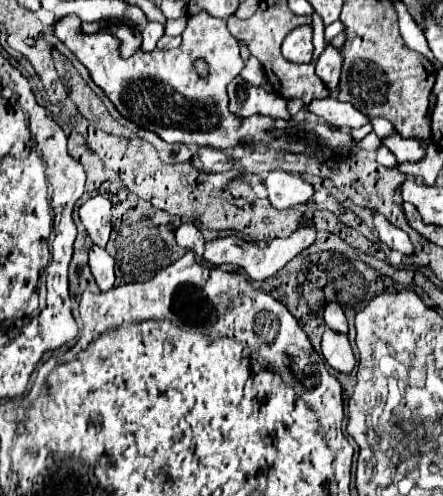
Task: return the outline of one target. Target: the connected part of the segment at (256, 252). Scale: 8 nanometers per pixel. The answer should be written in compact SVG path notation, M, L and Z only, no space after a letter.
M308 221L304 227L300 227L296 233L292 233L286 239L272 239L270 245L258 247L252 243L246 243L234 235L224 237L224 239L216 239L206 243L206 251L204 251L204 261L212 263L212 265L222 265L222 263L232 263L242 267L254 281L264 281L268 277L272 277L274 273L278 273L286 263L290 263L300 251L304 251L306 247L310 247L316 241L316 229L312 225L312 221Z

